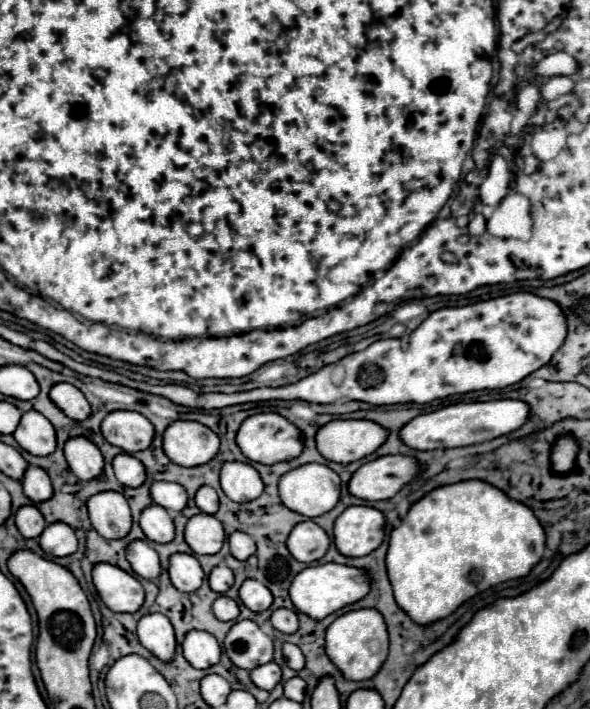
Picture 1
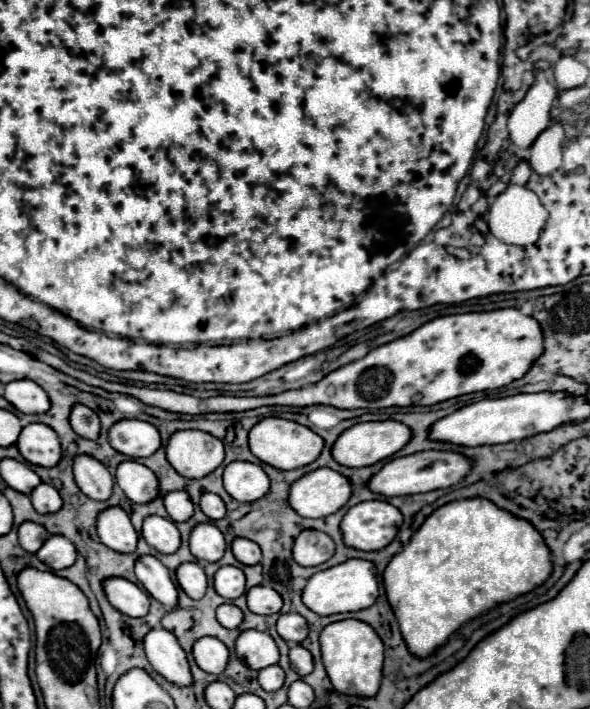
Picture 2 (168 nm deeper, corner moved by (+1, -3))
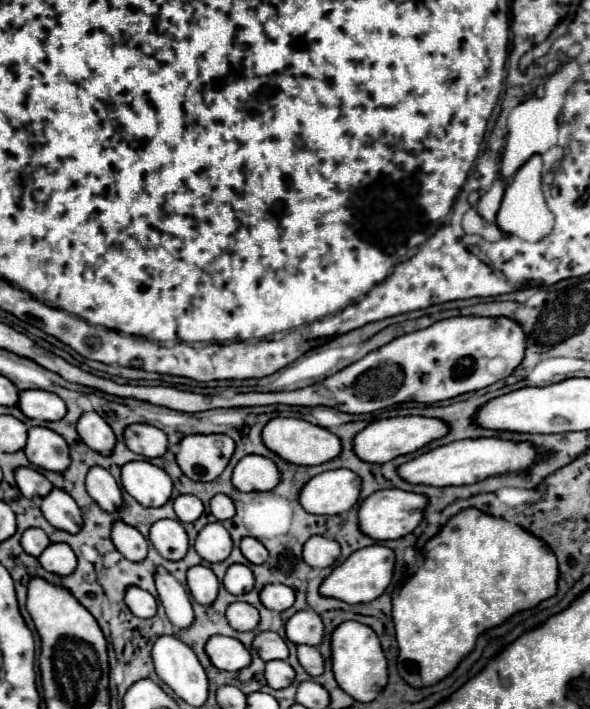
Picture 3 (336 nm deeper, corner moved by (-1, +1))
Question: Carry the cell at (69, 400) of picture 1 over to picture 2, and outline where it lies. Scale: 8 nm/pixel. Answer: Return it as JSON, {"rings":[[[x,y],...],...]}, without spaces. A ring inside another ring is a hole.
{"rings":[[[75,404],[73,406],[73,412],[71,412],[71,428],[81,436],[81,438],[87,438],[87,440],[97,440],[99,436],[99,430],[101,430],[101,424],[99,424],[99,418],[97,414],[83,406],[83,404]]]}

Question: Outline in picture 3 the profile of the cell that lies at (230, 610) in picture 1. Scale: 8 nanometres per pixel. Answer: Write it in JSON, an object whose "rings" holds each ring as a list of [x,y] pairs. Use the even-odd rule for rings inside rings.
{"rings":[[[233,602],[227,606],[227,620],[235,630],[253,630],[259,624],[259,612],[245,602]]]}

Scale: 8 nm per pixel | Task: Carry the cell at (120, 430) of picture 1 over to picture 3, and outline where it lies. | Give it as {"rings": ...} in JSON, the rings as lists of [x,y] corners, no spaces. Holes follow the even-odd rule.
{"rings":[[[143,422],[129,424],[123,432],[123,440],[125,440],[127,448],[131,448],[131,452],[137,452],[147,458],[163,456],[163,452],[167,450],[165,432],[151,424],[143,424]]]}

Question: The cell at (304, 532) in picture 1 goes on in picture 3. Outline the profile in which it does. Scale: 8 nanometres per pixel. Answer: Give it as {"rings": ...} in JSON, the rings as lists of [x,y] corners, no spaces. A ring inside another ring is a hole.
{"rings":[[[311,536],[303,546],[303,560],[313,568],[327,568],[339,556],[339,544],[327,536]]]}

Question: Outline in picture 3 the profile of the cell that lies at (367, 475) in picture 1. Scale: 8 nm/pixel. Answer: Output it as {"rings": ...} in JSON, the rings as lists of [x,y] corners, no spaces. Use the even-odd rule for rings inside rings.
{"rings":[[[477,438],[477,440],[457,440],[435,450],[429,450],[397,468],[397,474],[409,484],[425,484],[425,486],[461,486],[485,480],[503,472],[521,472],[527,470],[537,452],[529,442],[507,442],[499,438]]]}

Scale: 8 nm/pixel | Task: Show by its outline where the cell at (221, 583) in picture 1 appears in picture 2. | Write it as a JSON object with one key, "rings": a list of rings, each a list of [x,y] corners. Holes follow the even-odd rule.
{"rings":[[[221,566],[215,574],[215,590],[219,596],[235,600],[245,594],[245,574],[235,566]]]}

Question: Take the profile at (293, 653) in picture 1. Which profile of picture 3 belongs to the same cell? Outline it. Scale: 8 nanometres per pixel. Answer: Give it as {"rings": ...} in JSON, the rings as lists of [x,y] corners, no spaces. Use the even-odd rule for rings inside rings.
{"rings":[[[299,644],[297,646],[297,658],[299,664],[305,668],[305,672],[309,676],[319,676],[323,672],[323,658],[319,654],[319,650],[315,646],[307,646],[307,644]]]}

